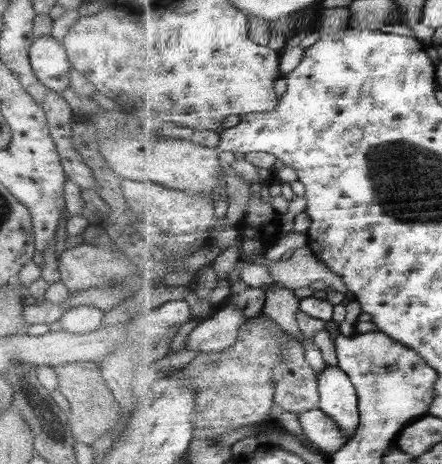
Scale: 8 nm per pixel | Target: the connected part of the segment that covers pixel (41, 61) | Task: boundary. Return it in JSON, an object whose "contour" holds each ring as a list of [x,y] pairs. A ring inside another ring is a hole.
{"contour":[[[52,36],[35,37],[28,59],[36,79],[51,91],[61,93],[70,80],[70,62],[64,46]]]}

